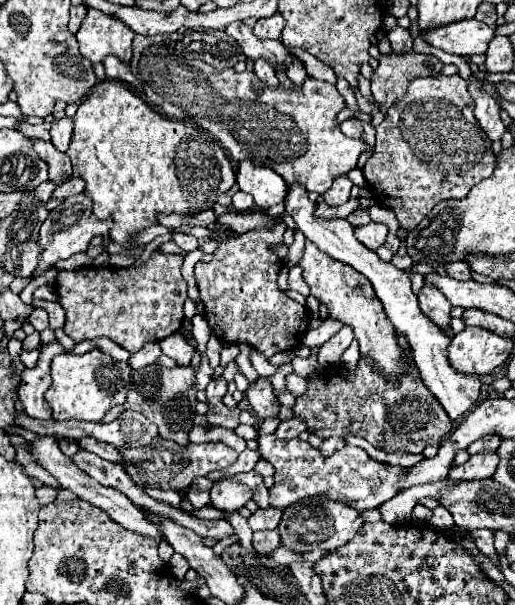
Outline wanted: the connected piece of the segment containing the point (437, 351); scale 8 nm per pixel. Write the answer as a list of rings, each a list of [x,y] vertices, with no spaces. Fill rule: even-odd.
[[[298,182],[294,184],[288,184],[288,194],[284,198],[284,208],[286,212],[294,218],[298,230],[310,240],[314,242],[320,250],[324,250],[326,254],[330,254],[332,258],[336,260],[342,260],[344,264],[352,266],[354,270],[358,270],[360,274],[364,274],[374,292],[376,292],[376,298],[382,302],[384,310],[386,310],[386,316],[388,320],[394,324],[396,332],[402,332],[406,334],[408,342],[410,342],[410,348],[412,348],[412,354],[414,354],[414,362],[420,370],[420,376],[422,376],[422,382],[426,384],[426,388],[432,390],[432,394],[440,400],[440,404],[444,406],[444,410],[448,412],[450,420],[456,422],[460,420],[466,412],[470,412],[472,404],[478,400],[478,394],[480,394],[480,378],[476,376],[466,376],[462,372],[458,372],[456,368],[452,368],[450,360],[448,360],[448,344],[450,344],[450,338],[446,338],[440,328],[436,324],[432,324],[432,320],[428,320],[428,316],[424,316],[418,308],[418,300],[416,300],[416,294],[412,292],[410,288],[410,278],[406,272],[398,270],[396,266],[392,266],[390,262],[384,262],[378,258],[376,252],[364,248],[364,244],[360,244],[354,236],[354,228],[350,226],[348,220],[340,220],[340,218],[334,218],[334,220],[326,220],[326,218],[316,218],[314,216],[314,210],[316,210],[316,204],[310,202],[308,198],[308,192],[304,186],[300,186]]]

